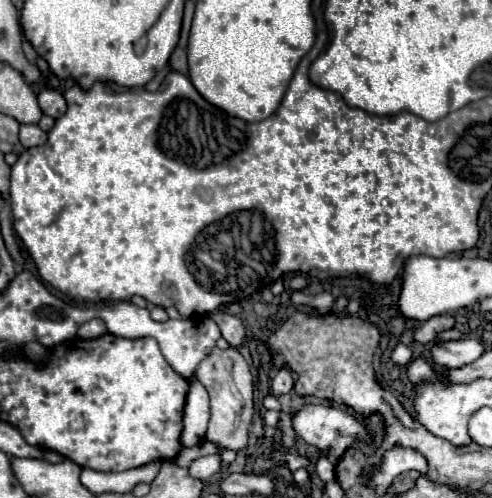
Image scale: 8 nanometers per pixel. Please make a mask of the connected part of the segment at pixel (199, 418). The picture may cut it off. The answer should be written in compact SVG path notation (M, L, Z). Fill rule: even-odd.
M193 378L183 410L183 434L181 434L183 446L189 448L203 442L207 424L209 424L209 394L203 388L203 384L199 384Z

